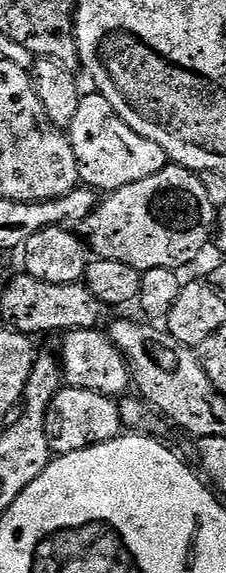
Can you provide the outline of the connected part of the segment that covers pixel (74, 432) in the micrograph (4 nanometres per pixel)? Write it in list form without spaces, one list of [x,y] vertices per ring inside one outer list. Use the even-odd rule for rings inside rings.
[[[62,387],[45,412],[45,430],[47,443],[54,454],[83,451],[87,447],[102,445],[122,436],[120,407],[114,398],[107,395],[99,395],[86,389]]]

